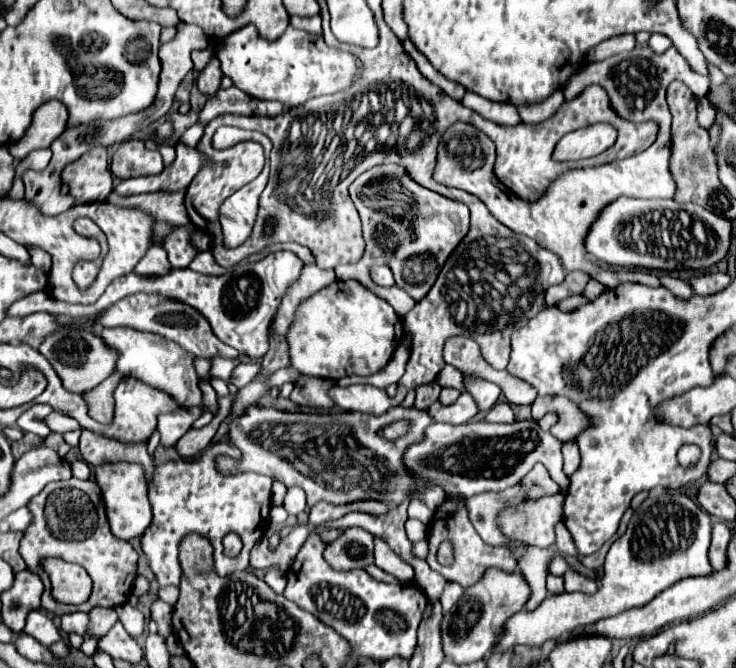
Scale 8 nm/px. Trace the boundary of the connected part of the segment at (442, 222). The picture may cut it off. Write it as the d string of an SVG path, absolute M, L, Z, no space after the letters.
M380 164L360 174L350 184L350 198L362 220L362 236L376 234L374 238L380 238L380 242L366 242L362 262L390 266L396 284L414 300L422 300L434 286L450 252L468 232L466 204L422 188L400 164Z

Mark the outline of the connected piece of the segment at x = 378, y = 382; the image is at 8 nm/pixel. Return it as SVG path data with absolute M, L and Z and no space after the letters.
M402 344L396 348L392 360L386 364L386 368L382 368L382 372L378 372L376 376L366 376L366 378L360 378L360 376L350 376L350 378L342 378L338 384L340 386L350 386L350 384L370 384L370 386L376 386L380 390L384 390L386 386L390 384L396 384L402 374L404 374L404 366L408 362L408 352L402 348Z

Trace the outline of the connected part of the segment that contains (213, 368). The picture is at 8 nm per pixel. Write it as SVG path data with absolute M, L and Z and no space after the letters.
M210 358L210 374L212 376L218 376L222 380L226 380L226 376L230 376L230 372L234 370L234 366L238 366L240 360L234 358L234 360L228 360L228 358Z

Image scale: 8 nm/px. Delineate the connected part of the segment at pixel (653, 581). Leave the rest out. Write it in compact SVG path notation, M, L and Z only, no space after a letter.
M660 492L658 496L650 494L634 510L626 534L610 546L604 560L604 576L600 580L598 592L592 596L566 592L560 596L546 596L546 600L536 610L522 610L514 614L504 624L502 638L494 646L494 652L506 652L514 646L542 648L546 642L554 642L574 632L574 628L590 626L602 618L644 606L678 580L712 574L708 562L710 528L710 514L682 492Z

